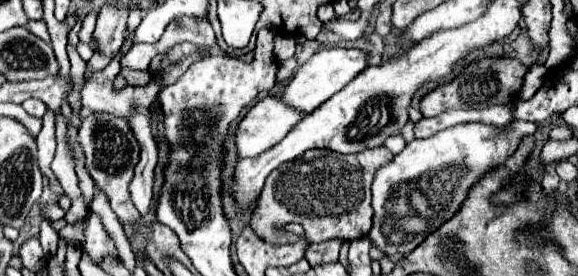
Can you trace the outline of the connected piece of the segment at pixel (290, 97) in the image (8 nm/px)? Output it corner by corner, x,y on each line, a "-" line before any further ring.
340,47
320,49
304,65
300,65
296,69
294,77
284,85
284,91
276,97
282,99
282,103
286,103
288,107
294,107
296,111
312,113
324,101
328,101
334,93
338,93
342,87
346,87
346,83
350,83
358,73
362,73
366,69
366,61
368,61
368,57
360,49
340,49

